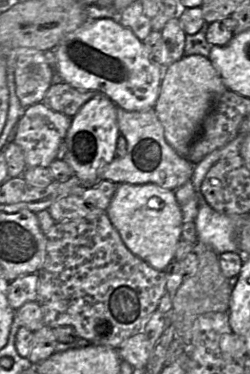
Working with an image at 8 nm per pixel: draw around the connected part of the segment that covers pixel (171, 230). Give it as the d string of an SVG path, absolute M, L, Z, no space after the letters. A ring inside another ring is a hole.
M120 183L117 184L106 213L124 245L151 267L165 272L168 264L174 260L183 225L182 212L174 191L152 183Z

